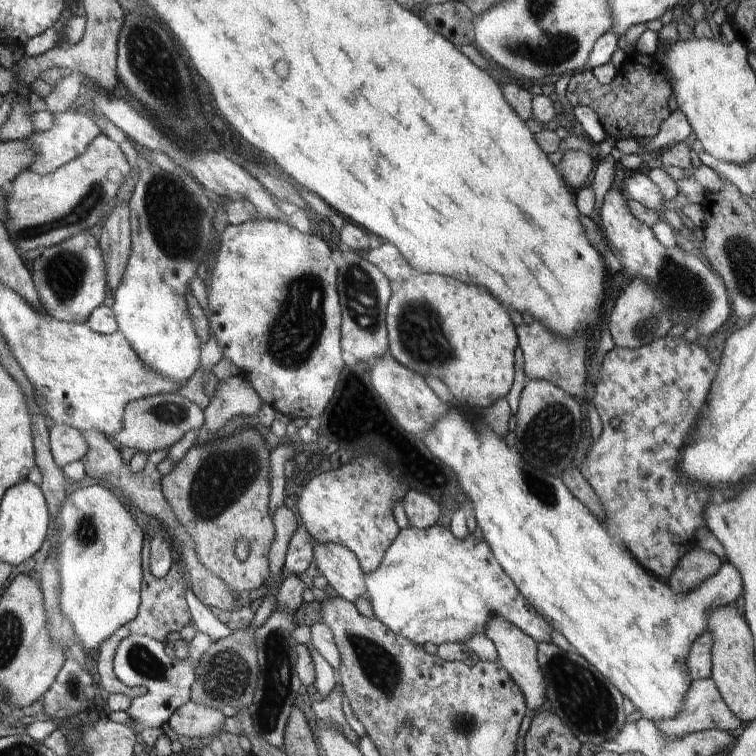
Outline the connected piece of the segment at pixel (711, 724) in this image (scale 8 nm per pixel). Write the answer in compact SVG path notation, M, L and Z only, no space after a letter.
M710 677L692 681L686 696L684 696L684 700L682 700L682 704L684 704L684 708L682 708L682 712L678 716L654 722L656 730L660 730L666 736L666 740L668 738L684 738L684 736L692 733L712 729L720 729L728 733L738 733L744 726L740 718L735 716L732 710L724 703L718 688L716 688Z

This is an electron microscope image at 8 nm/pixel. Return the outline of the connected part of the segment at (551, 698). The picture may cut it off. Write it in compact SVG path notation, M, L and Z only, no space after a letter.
M538 642L537 658L540 670L544 674L546 698L554 708L556 716L583 744L593 747L604 742L616 740L620 730L626 724L623 697L592 664L589 664L578 652L560 650L553 643Z

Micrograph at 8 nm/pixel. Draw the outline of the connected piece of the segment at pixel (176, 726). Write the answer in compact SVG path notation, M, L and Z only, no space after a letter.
M189 701L177 712L172 714L169 720L170 728L186 738L208 738L213 733L216 735L222 732L226 715L220 709L202 706L196 702Z

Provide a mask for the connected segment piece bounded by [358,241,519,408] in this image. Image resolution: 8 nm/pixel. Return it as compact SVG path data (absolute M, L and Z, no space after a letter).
M387 241L378 248L358 254L374 264L390 282L391 298L386 308L385 324L389 352L395 360L422 377L438 378L458 402L472 408L489 408L509 394L516 376L514 354L519 346L516 327L507 309L498 304L488 290L435 273L418 272L406 262L400 250Z

